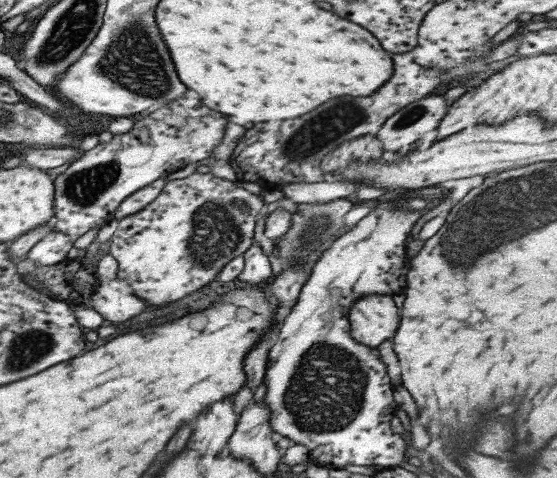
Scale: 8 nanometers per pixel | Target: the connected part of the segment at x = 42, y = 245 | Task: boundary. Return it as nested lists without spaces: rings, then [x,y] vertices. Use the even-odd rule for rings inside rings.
[[[52,231],[32,247],[27,258],[34,262],[36,268],[56,265],[67,259],[67,253],[73,245],[68,234]]]

